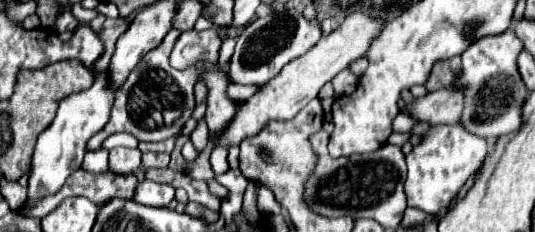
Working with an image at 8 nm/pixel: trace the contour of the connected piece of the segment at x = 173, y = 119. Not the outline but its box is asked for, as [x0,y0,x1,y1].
[87,29,201,151]

